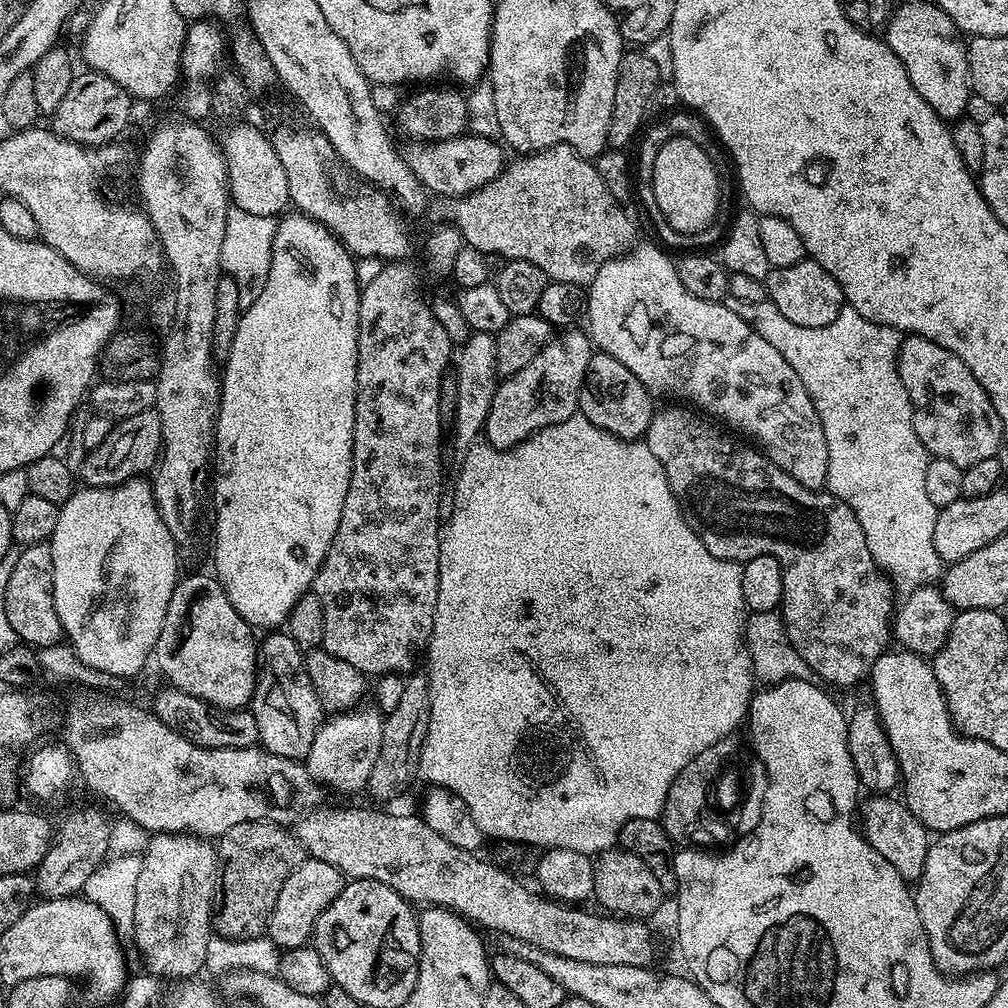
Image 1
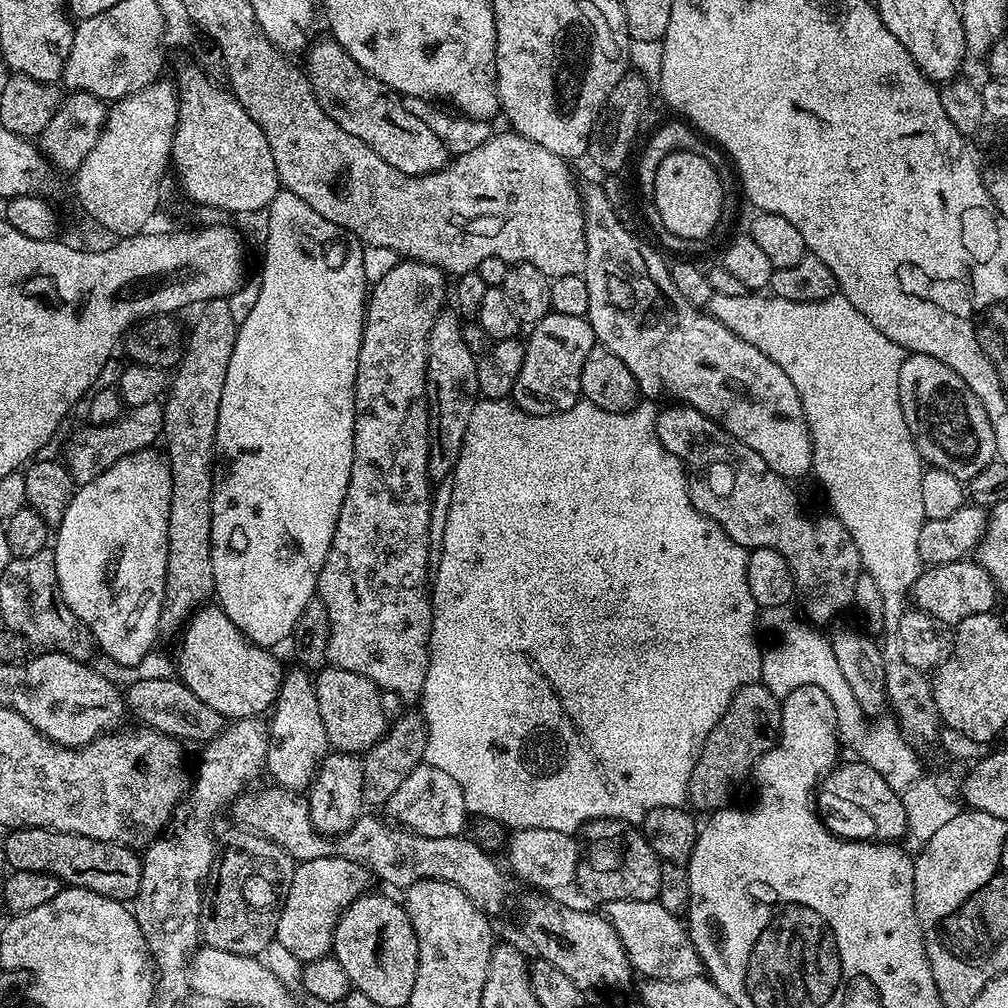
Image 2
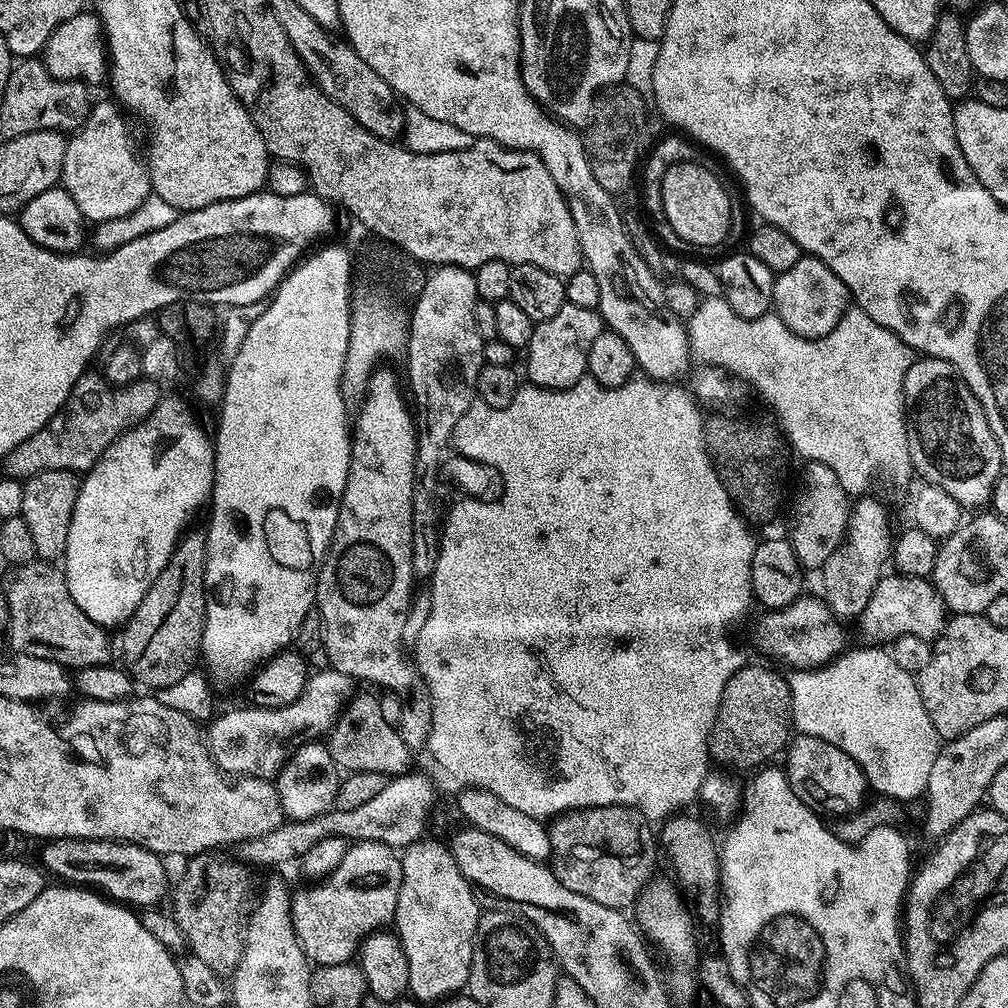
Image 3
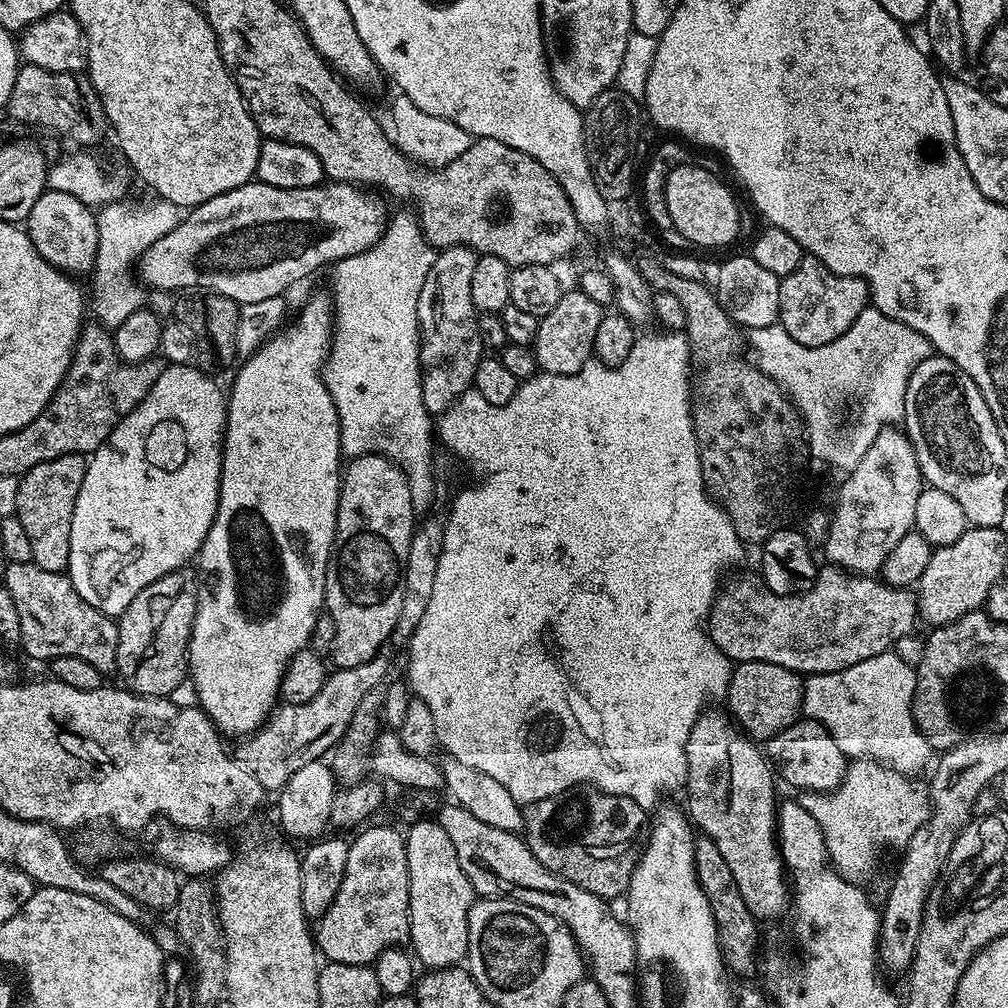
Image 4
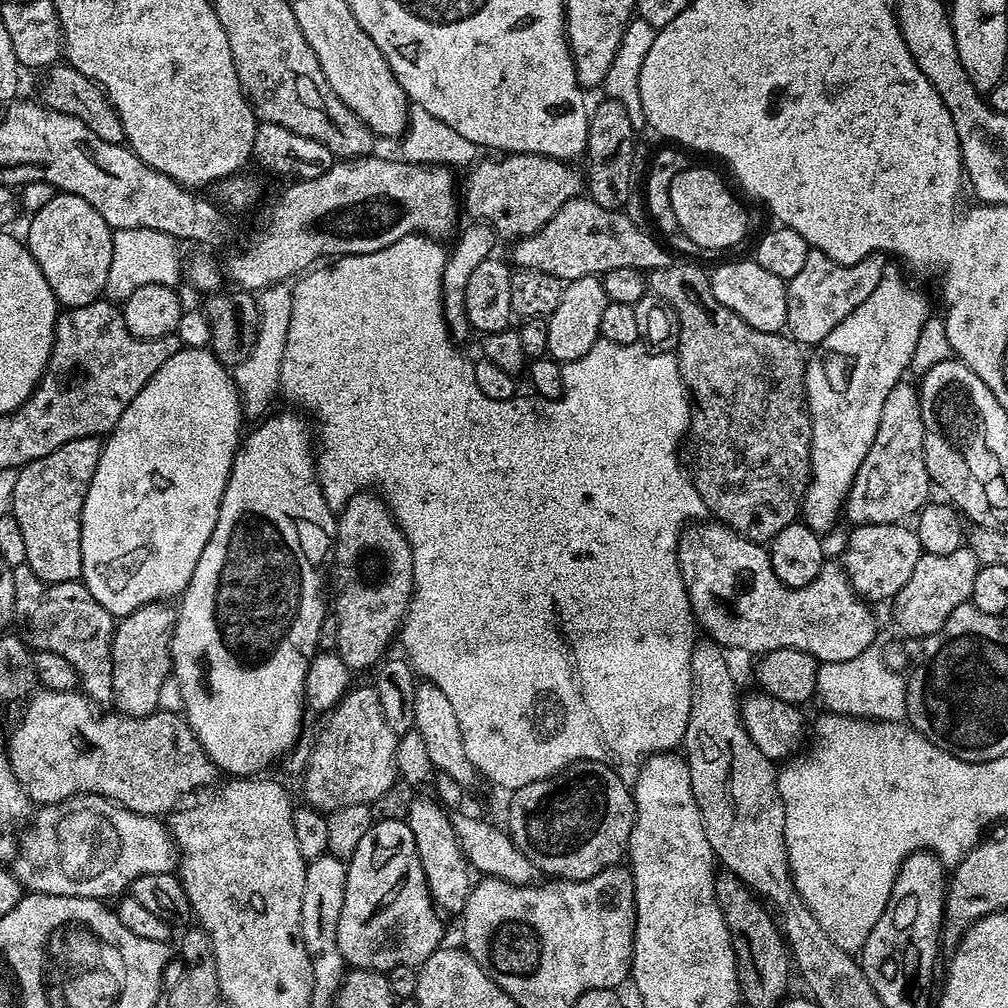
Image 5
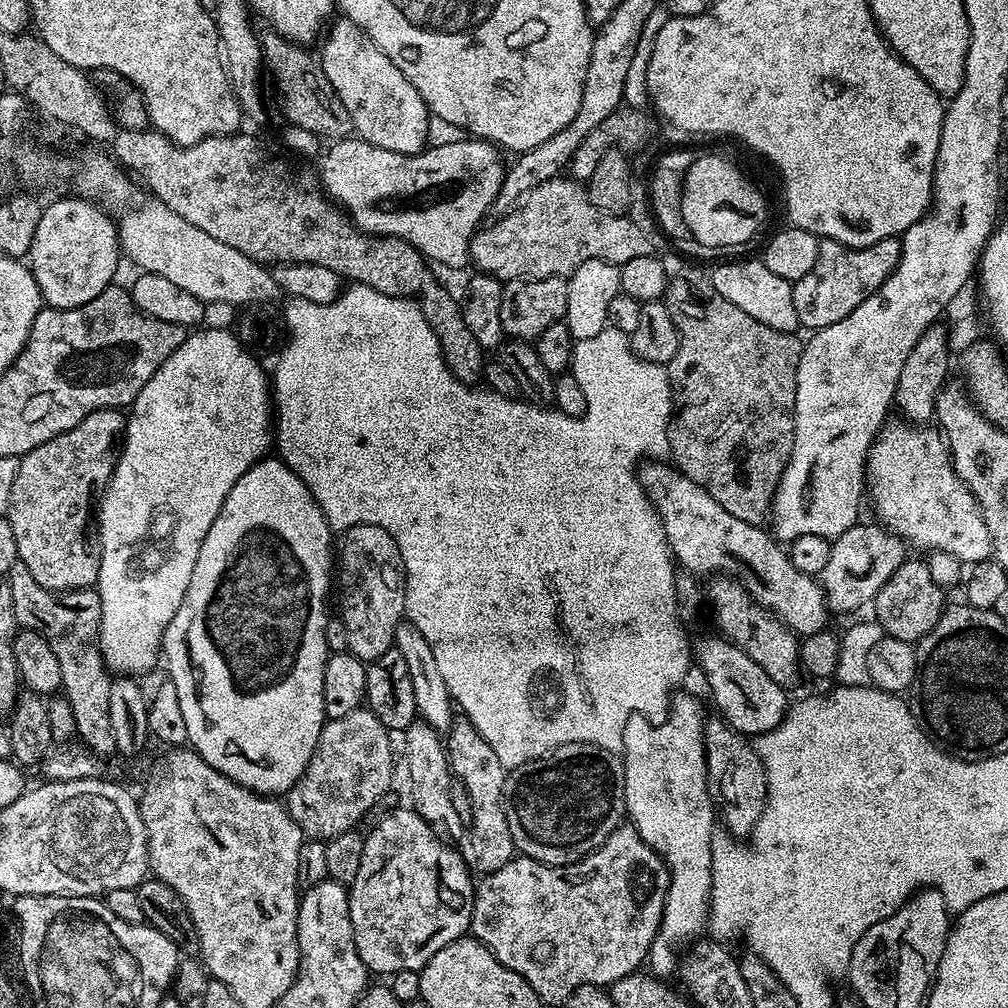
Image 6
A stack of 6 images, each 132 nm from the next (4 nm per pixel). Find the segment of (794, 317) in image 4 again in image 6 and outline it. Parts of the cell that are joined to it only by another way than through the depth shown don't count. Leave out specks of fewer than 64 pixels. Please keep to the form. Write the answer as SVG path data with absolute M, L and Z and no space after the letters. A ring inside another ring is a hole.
M896 238L874 242L865 248L847 248L833 240L821 240L818 262L814 262L806 278L795 281L792 286L794 310L798 310L800 328L815 330L834 326L834 322L842 322L846 314L862 306L862 302L877 292L886 278L890 278L898 266L899 257L900 240Z

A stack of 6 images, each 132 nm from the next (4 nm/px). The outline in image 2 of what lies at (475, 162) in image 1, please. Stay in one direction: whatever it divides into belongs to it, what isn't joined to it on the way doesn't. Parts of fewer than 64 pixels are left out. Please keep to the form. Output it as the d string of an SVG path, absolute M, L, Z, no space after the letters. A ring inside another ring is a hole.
M324 34L321 40L315 40L313 39L307 45L306 51L303 53L302 68L312 83L312 91L316 93L317 100L325 106L337 104L340 107L333 107L331 113L332 117L342 126L342 130L346 130L350 134L354 134L354 138L366 142L366 146L370 146L370 150L374 150L374 154L378 154L378 158L382 158L382 162L390 162L390 166L394 166L394 170L402 170L402 174L425 176L436 172L448 163L450 153L447 146L430 130L430 126L422 122L421 118L410 114L405 109L401 93L395 92L393 88L386 86L366 70L362 70L362 66L358 66L358 62L354 62L354 58L350 58L350 54L346 54L346 50L337 40L332 39L331 35Z

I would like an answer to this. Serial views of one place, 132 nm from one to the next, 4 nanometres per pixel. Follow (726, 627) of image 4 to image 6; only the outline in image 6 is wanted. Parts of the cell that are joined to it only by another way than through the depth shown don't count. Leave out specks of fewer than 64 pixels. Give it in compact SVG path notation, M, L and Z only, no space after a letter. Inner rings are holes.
M664 462L645 463L639 469L638 475L640 484L648 495L648 501L653 504L656 513L660 516L669 549L678 561L679 567L693 574L716 572L712 574L727 574L729 577L739 578L743 583L744 591L752 597L753 601L760 607L767 608L773 616L777 616L788 629L796 633L797 637L803 638L815 632L825 631L827 624L824 623L827 622L828 616L830 617L830 609L824 598L824 589L819 583L813 577L802 574L796 569L790 562L787 551L769 533L768 537L761 525L742 522L742 518L734 518L734 514L722 510L722 506L718 506L718 502L714 502L714 498L710 498L710 494L706 494L702 486L686 478L675 467L665 464Z

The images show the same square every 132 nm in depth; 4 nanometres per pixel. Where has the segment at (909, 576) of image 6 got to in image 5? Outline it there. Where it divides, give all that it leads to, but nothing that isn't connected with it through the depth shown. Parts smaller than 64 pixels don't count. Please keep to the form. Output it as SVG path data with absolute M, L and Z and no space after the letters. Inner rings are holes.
M961 546L954 554L930 554L924 552L918 558L918 566L914 566L914 574L910 574L906 586L898 590L891 601L892 616L896 624L908 636L923 638L934 634L958 610L958 606L969 603L974 590L974 578L982 567L976 559L971 547Z

